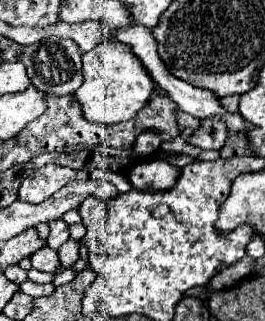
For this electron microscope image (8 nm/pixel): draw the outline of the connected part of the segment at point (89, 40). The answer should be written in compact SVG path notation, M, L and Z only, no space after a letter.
M57 22L49 28L43 28L43 38L47 36L59 36L59 38L71 38L79 48L93 48L99 44L103 32L99 28L99 22L77 22L77 24L67 24L67 22Z

